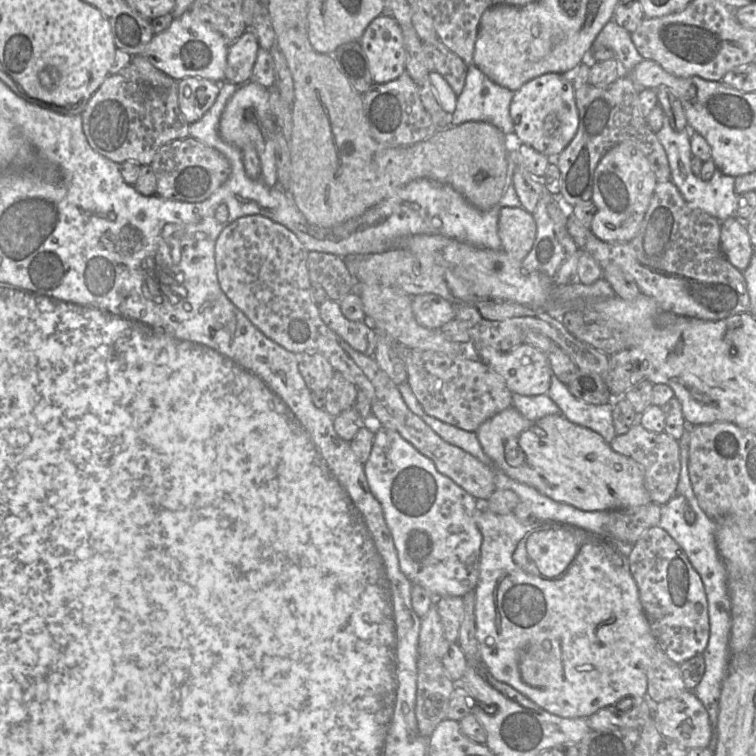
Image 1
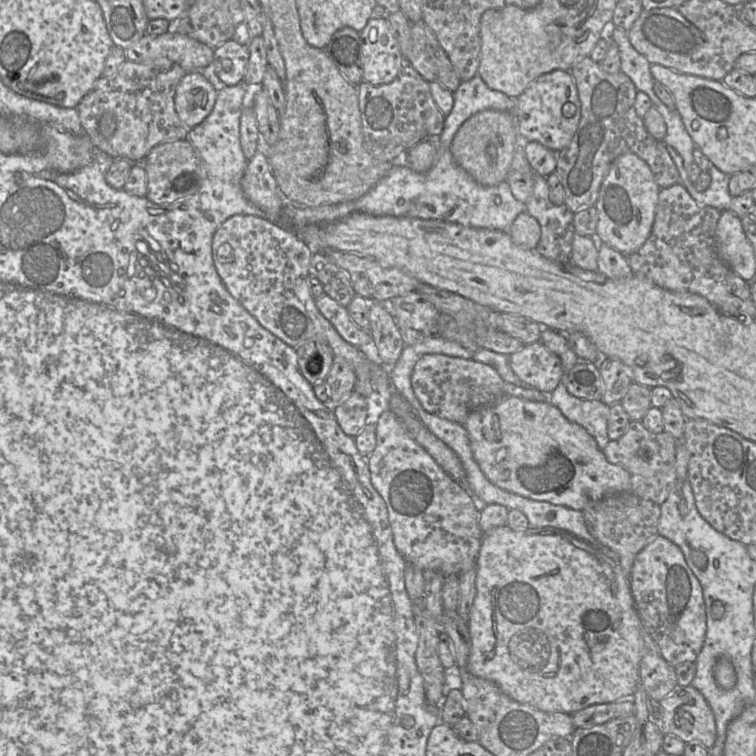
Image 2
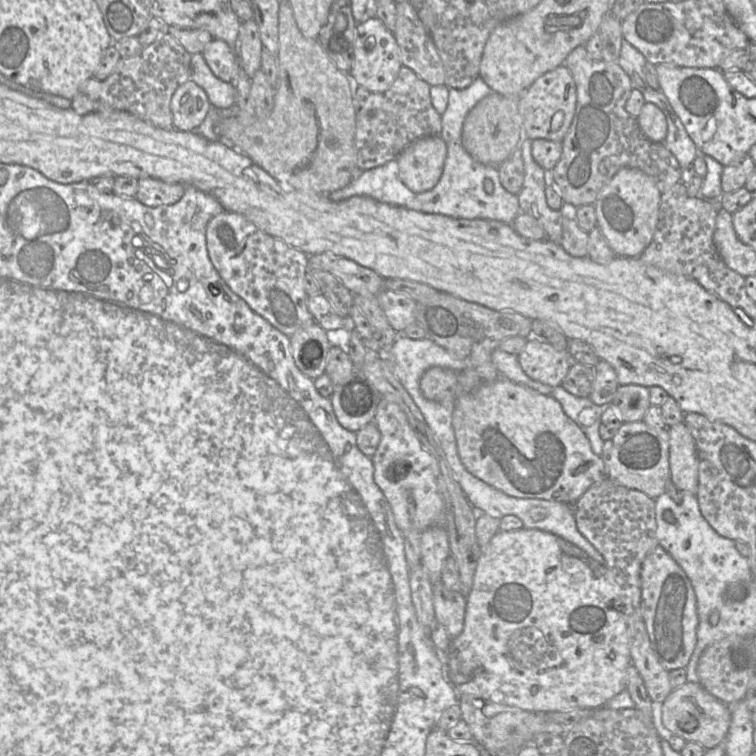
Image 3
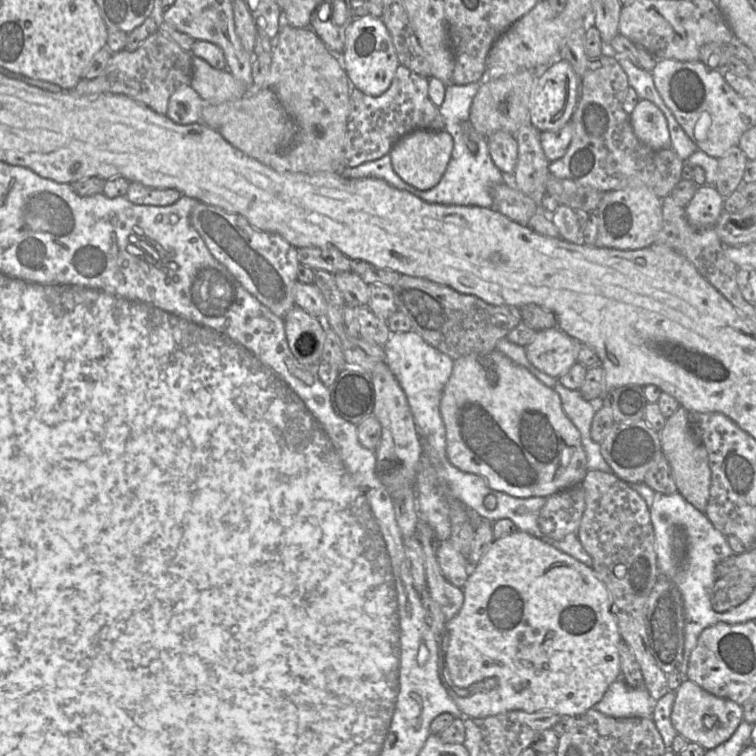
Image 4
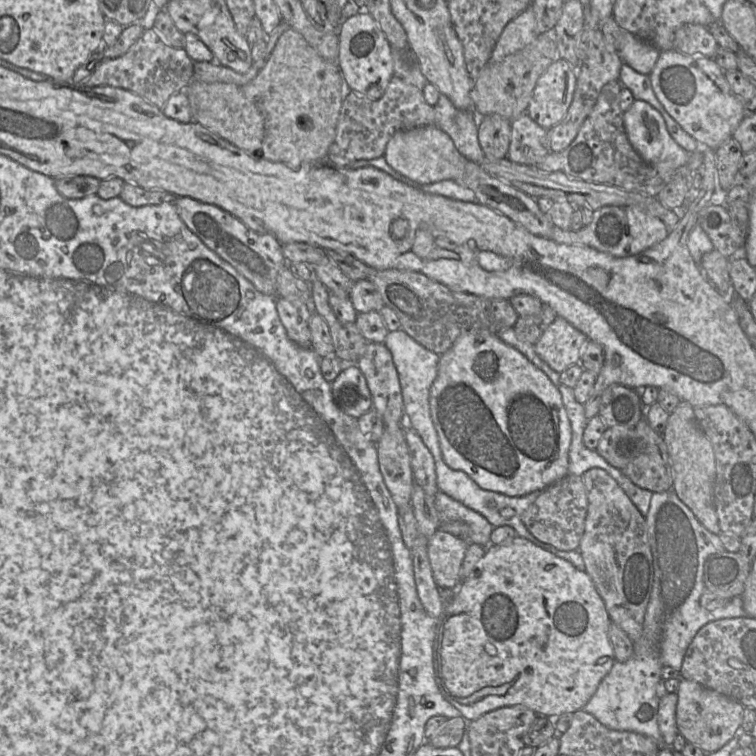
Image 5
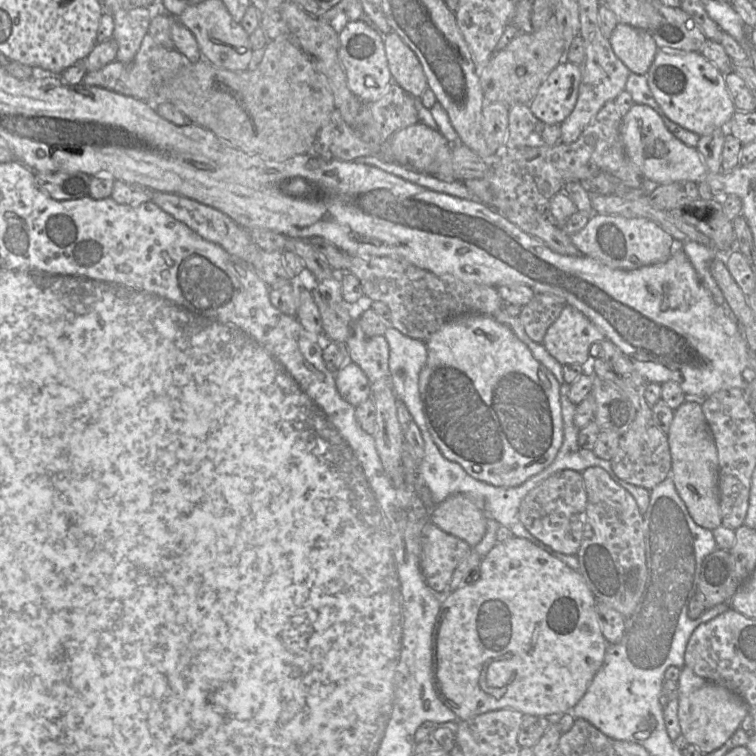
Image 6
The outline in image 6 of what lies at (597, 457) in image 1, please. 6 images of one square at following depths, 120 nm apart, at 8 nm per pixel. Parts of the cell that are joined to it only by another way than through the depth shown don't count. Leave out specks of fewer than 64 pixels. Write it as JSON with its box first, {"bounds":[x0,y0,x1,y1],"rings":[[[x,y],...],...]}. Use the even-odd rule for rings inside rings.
{"bounds":[419,313,564,487],"rings":[[[467,313],[445,322],[439,330],[431,335],[425,344],[427,360],[419,376],[422,410],[432,439],[447,460],[460,465],[474,479],[499,487],[520,485],[553,462],[564,438],[560,383],[550,370],[533,356],[528,346],[515,335],[510,327],[498,322],[491,315]]]}

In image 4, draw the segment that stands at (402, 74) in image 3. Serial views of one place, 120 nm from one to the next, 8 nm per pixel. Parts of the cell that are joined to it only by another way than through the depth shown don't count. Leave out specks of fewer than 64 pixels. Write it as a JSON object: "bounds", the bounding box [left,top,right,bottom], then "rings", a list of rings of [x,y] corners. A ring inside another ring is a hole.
{"bounds":[343,64,444,168],"rings":[[[400,64],[390,87],[382,95],[374,97],[359,89],[351,89],[343,168],[355,167],[389,154],[400,138],[414,130],[444,130],[444,120],[439,108],[428,96],[428,80]]]}

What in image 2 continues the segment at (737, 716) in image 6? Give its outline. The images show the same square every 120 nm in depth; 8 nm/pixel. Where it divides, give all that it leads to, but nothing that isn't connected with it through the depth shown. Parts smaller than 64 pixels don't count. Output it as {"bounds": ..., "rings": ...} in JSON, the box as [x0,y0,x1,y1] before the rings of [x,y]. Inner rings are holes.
{"bounds":[659,685,717,750],"rings":[[[692,685],[677,686],[675,690],[659,702],[659,728],[664,735],[675,735],[683,742],[697,742],[710,750],[717,737],[714,713],[704,696]]]}

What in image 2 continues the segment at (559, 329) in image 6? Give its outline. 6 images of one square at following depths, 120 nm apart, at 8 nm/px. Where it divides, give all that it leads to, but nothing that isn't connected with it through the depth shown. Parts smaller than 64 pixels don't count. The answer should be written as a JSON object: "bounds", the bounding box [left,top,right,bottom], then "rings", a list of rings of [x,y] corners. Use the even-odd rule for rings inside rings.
{"bounds":[508,341,565,395],"rings":[[[541,341],[523,345],[508,359],[511,369],[525,386],[546,395],[558,386],[565,375],[560,358]]]}

